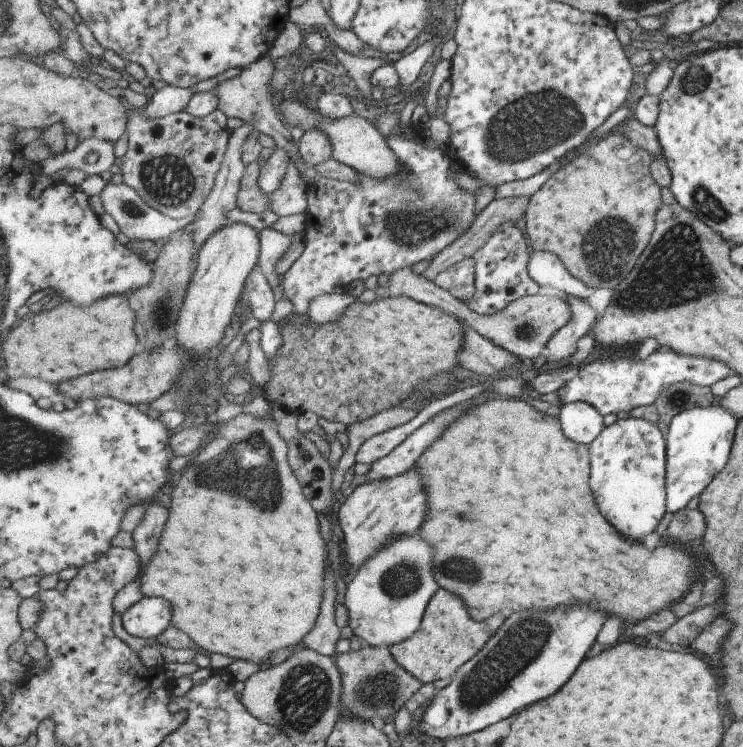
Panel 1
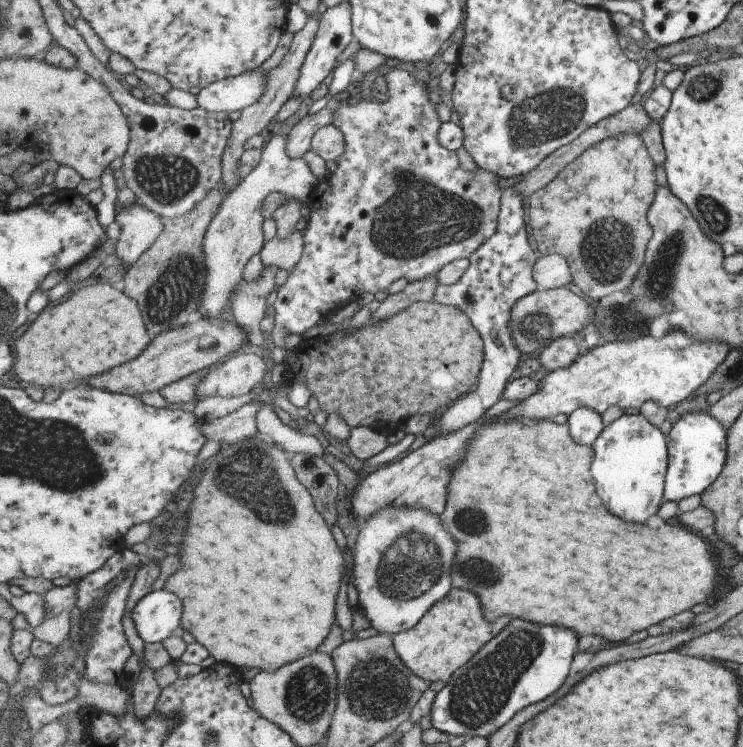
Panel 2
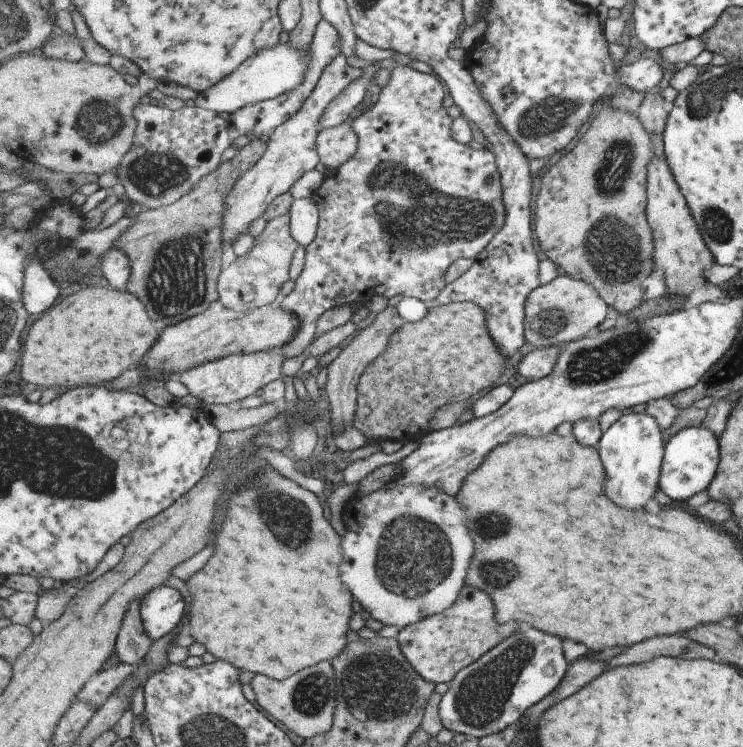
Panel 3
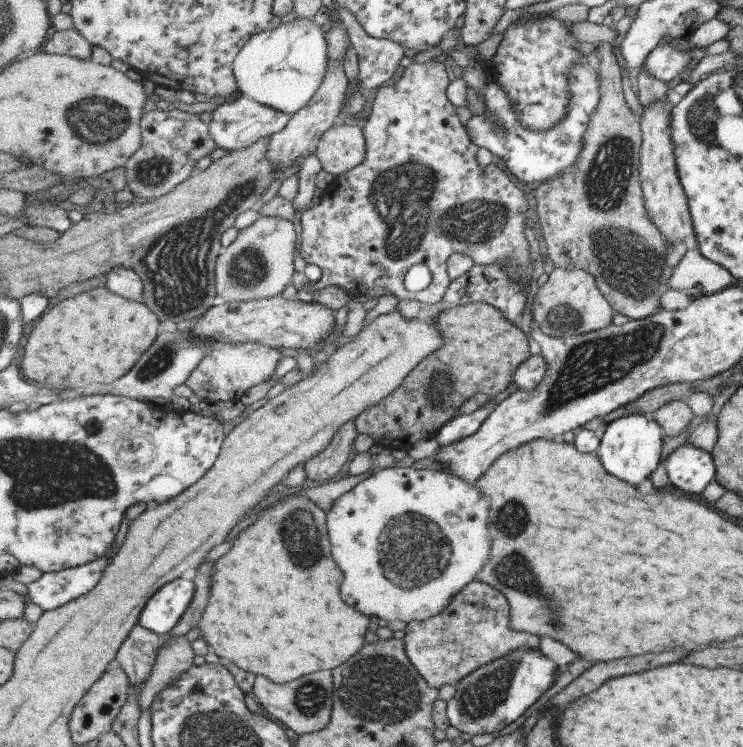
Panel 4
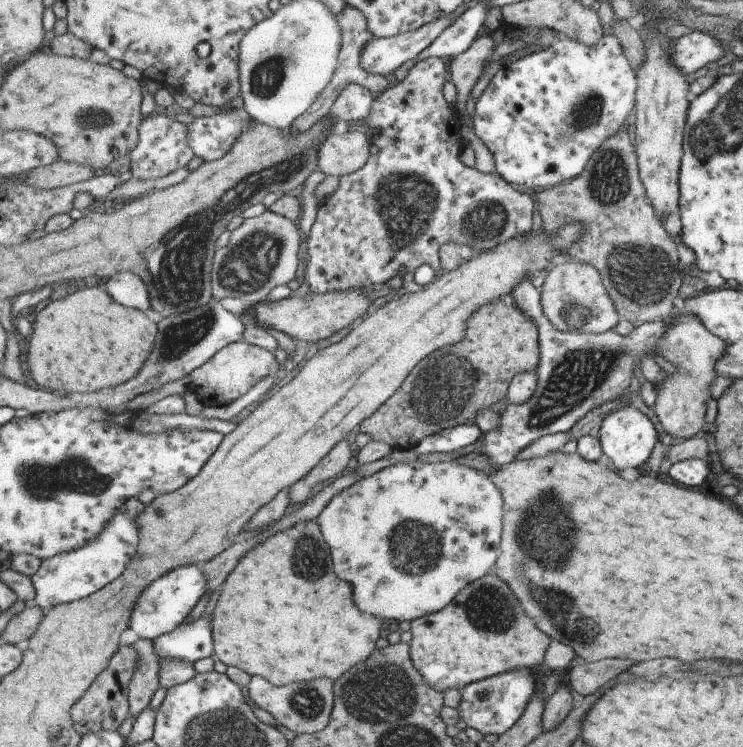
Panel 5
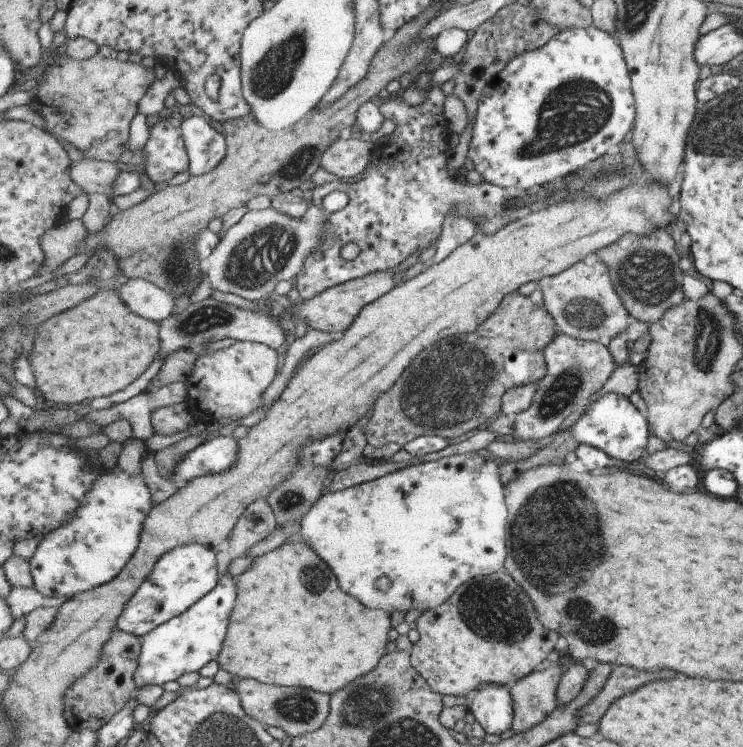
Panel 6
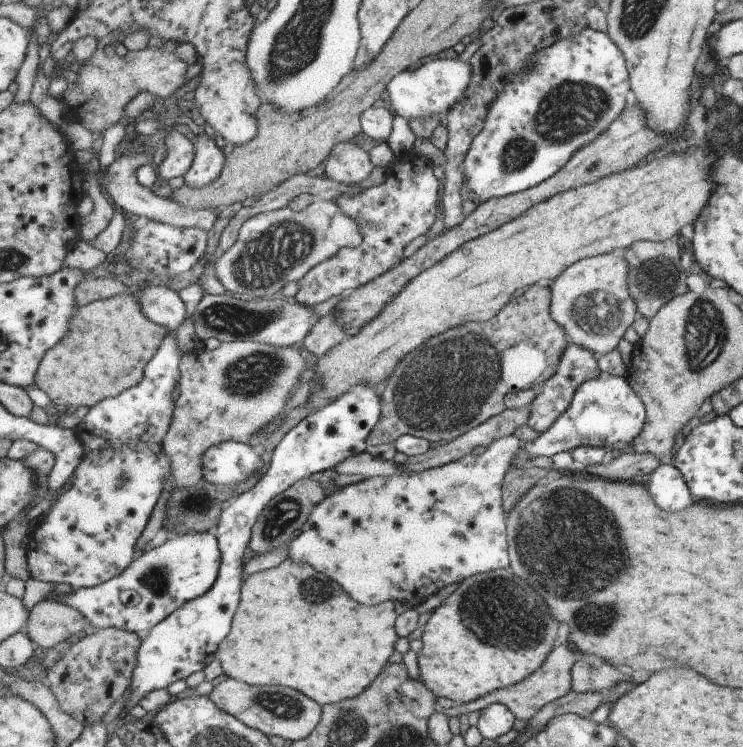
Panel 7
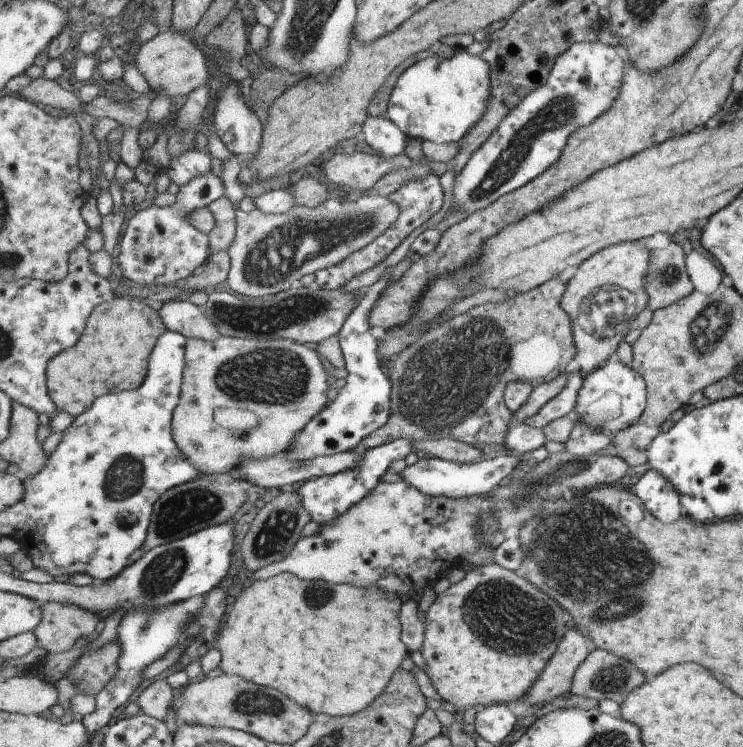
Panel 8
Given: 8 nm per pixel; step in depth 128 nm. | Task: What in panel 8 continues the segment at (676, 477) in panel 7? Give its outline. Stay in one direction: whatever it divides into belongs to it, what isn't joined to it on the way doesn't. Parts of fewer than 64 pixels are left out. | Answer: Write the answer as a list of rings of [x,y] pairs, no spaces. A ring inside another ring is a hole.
[[[650,469],[632,489],[647,510],[659,520],[673,522],[682,516],[682,509],[674,494],[674,489],[660,473]]]

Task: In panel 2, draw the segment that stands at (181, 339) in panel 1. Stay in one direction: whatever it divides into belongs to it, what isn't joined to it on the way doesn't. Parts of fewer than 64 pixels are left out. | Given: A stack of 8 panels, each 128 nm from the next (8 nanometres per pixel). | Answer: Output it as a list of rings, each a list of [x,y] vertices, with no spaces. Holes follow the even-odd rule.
[[[274,134],[269,143],[263,148],[259,166],[248,174],[237,190],[226,198],[219,209],[218,215],[211,221],[207,236],[203,240],[205,264],[207,265],[207,282],[203,302],[199,306],[199,314],[205,318],[217,320],[224,309],[230,308],[229,301],[233,300],[237,288],[243,282],[243,269],[253,256],[257,256],[263,248],[263,202],[269,194],[279,192],[298,202],[306,202],[319,183],[313,174],[311,166],[305,158],[291,158],[287,154],[288,134]]]

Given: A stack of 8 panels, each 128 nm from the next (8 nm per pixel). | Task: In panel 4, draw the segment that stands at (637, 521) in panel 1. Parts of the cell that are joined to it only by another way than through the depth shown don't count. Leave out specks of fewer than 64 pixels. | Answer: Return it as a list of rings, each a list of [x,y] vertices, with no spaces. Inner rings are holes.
[[[626,415],[608,424],[597,453],[613,476],[637,486],[643,480],[649,479],[659,464],[663,464],[661,454],[664,438],[662,425],[651,415]]]

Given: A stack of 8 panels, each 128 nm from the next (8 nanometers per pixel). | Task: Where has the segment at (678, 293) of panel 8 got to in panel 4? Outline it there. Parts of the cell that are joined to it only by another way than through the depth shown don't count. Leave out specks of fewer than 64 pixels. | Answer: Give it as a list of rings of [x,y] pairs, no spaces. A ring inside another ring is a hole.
[[[597,42],[597,47],[595,52],[592,54],[592,58],[596,64],[599,80],[601,81],[601,102],[595,110],[593,116],[589,118],[589,130],[587,130],[587,135],[585,136],[585,146],[583,146],[583,152],[579,156],[579,160],[571,166],[571,170],[567,170],[561,176],[555,176],[545,182],[541,183],[539,188],[535,190],[535,200],[536,200],[536,216],[538,217],[538,222],[540,225],[540,232],[546,241],[546,248],[548,250],[548,256],[550,260],[559,268],[568,268],[568,269],[585,269],[587,272],[590,272],[598,280],[599,288],[602,289],[602,293],[606,296],[606,299],[610,301],[611,306],[614,308],[615,312],[622,315],[626,315],[630,319],[643,320],[647,316],[653,316],[661,308],[661,296],[667,288],[667,282],[670,280],[672,271],[665,264],[665,238],[663,238],[663,233],[657,226],[655,226],[654,221],[651,220],[649,216],[649,211],[646,207],[646,198],[644,196],[643,187],[642,187],[642,177],[640,174],[641,168],[641,155],[642,155],[642,144],[643,144],[643,130],[641,128],[641,122],[631,112],[631,108],[627,106],[625,102],[625,96],[623,96],[623,80],[625,78],[624,70],[622,64],[617,58],[617,52],[611,48],[611,45],[604,42]]]

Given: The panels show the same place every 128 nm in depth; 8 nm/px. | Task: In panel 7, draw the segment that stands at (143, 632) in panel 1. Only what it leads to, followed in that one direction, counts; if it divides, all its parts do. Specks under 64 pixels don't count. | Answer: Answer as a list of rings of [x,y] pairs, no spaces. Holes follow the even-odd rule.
[[[213,531],[163,538],[159,542],[155,542],[153,546],[146,548],[142,554],[137,556],[131,567],[116,578],[93,587],[73,587],[74,589],[66,594],[55,594],[53,590],[46,595],[44,600],[56,601],[74,607],[97,630],[116,627],[119,629],[125,628],[132,632],[151,631],[168,616],[171,616],[172,612],[181,608],[183,604],[189,603],[190,600],[205,594],[214,587],[214,584],[218,582],[218,576],[222,568],[221,556],[219,539]]]

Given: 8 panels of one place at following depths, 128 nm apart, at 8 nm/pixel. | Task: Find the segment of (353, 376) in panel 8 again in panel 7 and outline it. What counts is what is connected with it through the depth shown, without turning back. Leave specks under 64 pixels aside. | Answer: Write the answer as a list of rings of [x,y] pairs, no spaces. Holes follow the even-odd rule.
[[[359,384],[327,408],[308,414],[274,448],[269,470],[255,486],[238,497],[231,498],[223,508],[217,528],[213,529],[222,551],[222,568],[218,582],[210,591],[172,612],[171,616],[149,631],[145,640],[142,640],[138,666],[131,686],[133,691],[123,707],[127,710],[126,714],[129,714],[132,706],[139,705],[149,692],[165,688],[177,680],[186,680],[192,674],[203,671],[218,658],[219,645],[229,636],[241,602],[245,579],[243,565],[250,552],[252,530],[259,520],[258,516],[261,516],[273,497],[285,492],[293,484],[319,471],[337,468],[345,460],[366,452],[369,435],[379,424],[383,413],[384,400],[381,391],[382,388],[375,384]]]

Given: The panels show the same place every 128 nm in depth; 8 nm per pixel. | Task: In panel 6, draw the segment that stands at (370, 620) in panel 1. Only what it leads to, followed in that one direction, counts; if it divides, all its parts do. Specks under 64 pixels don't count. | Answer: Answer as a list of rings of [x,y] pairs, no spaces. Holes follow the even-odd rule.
[[[482,450],[474,453],[465,453],[443,457],[432,462],[411,464],[403,470],[389,473],[383,478],[366,482],[341,492],[331,492],[320,498],[313,508],[304,516],[303,528],[299,529],[298,538],[305,540],[313,550],[317,550],[317,554],[331,566],[333,574],[338,582],[343,584],[343,590],[351,596],[355,596],[357,600],[361,600],[363,604],[367,604],[369,608],[381,608],[385,612],[408,612],[417,609],[421,612],[437,608],[445,604],[447,600],[455,594],[455,591],[463,584],[473,580],[478,576],[489,576],[505,569],[506,559],[509,548],[509,501],[506,492],[506,485],[501,482],[501,468],[495,462],[494,457],[485,454]],[[383,578],[389,578],[391,584],[387,588],[381,588],[379,582]]]

